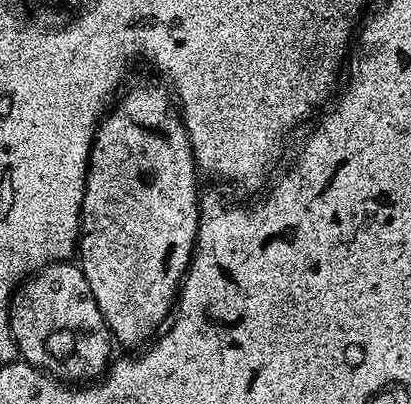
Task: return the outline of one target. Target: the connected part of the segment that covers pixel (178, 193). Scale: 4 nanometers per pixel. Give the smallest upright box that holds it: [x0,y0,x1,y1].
[79,85,200,348]

